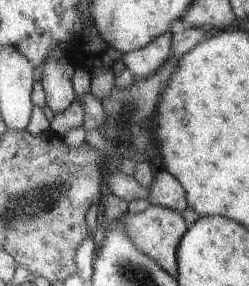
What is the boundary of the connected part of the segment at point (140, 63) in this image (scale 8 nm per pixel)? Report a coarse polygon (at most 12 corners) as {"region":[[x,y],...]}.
{"region":[[174,30],[123,55],[123,61],[144,80],[172,54]]}

